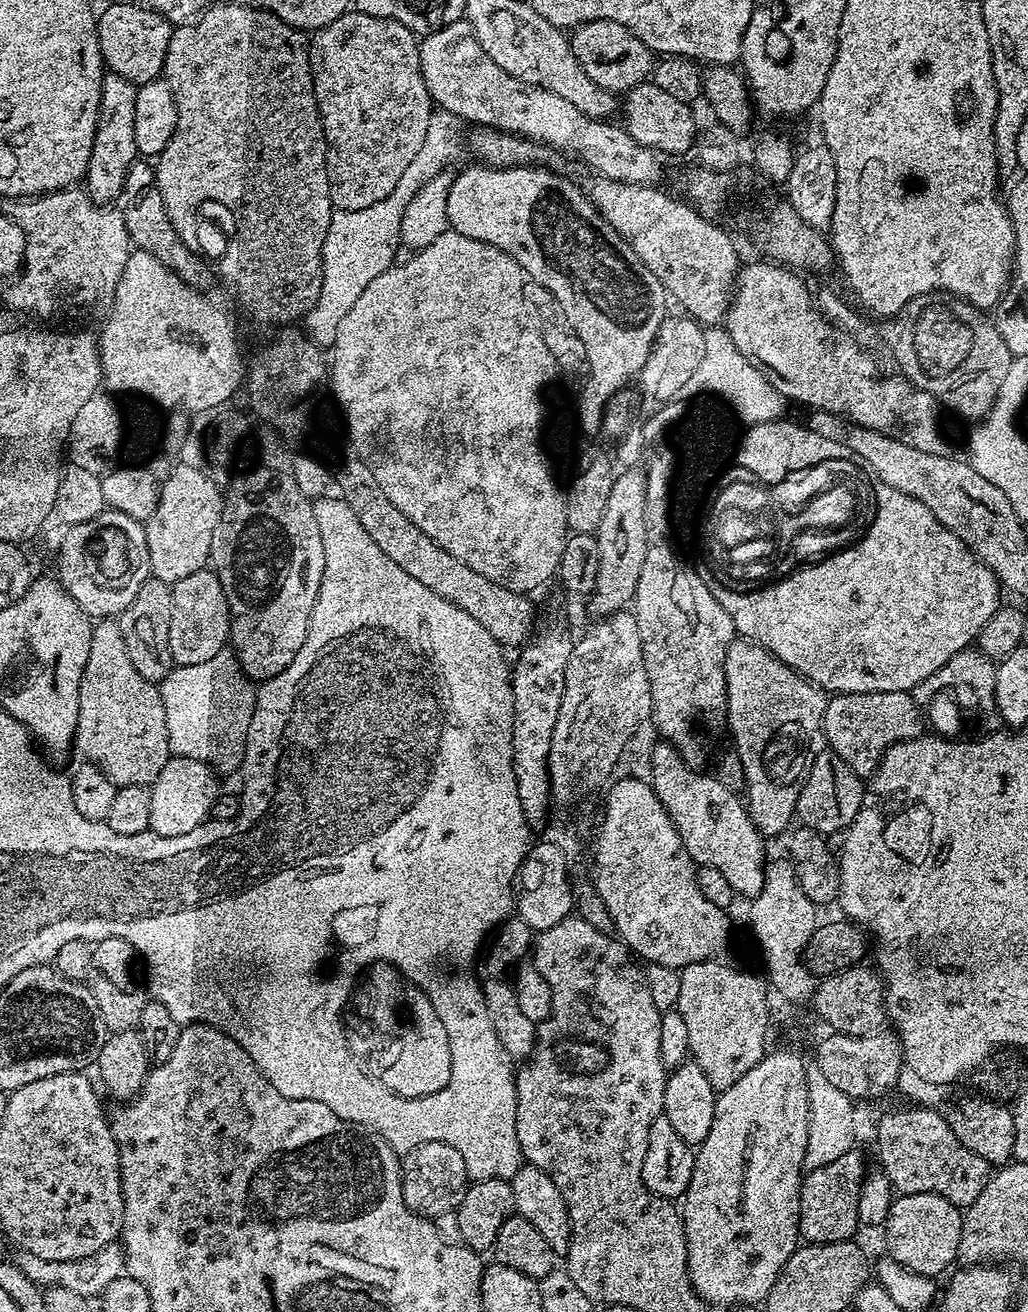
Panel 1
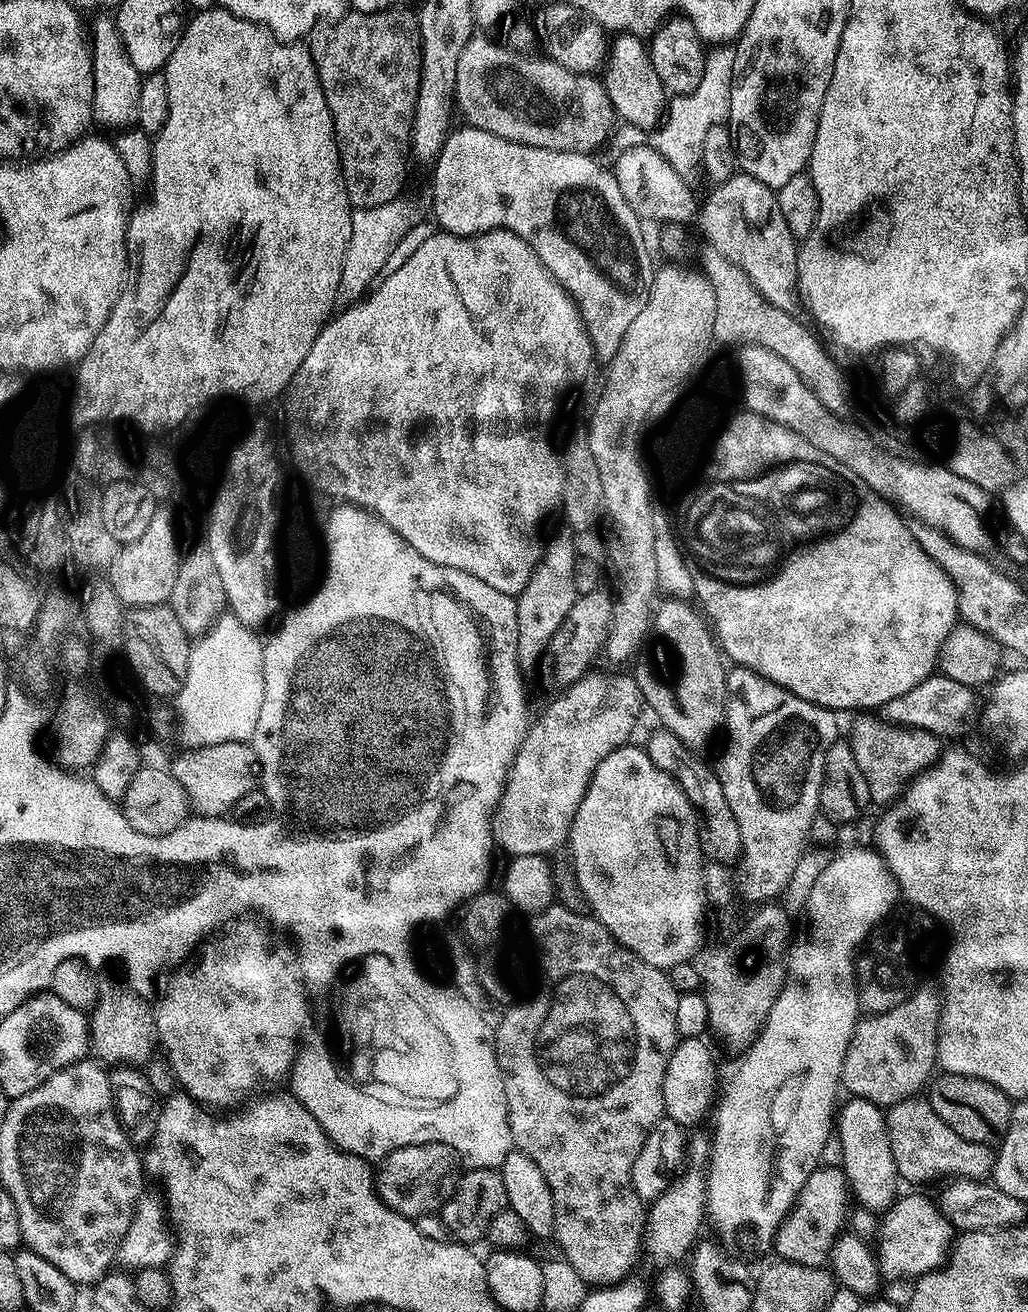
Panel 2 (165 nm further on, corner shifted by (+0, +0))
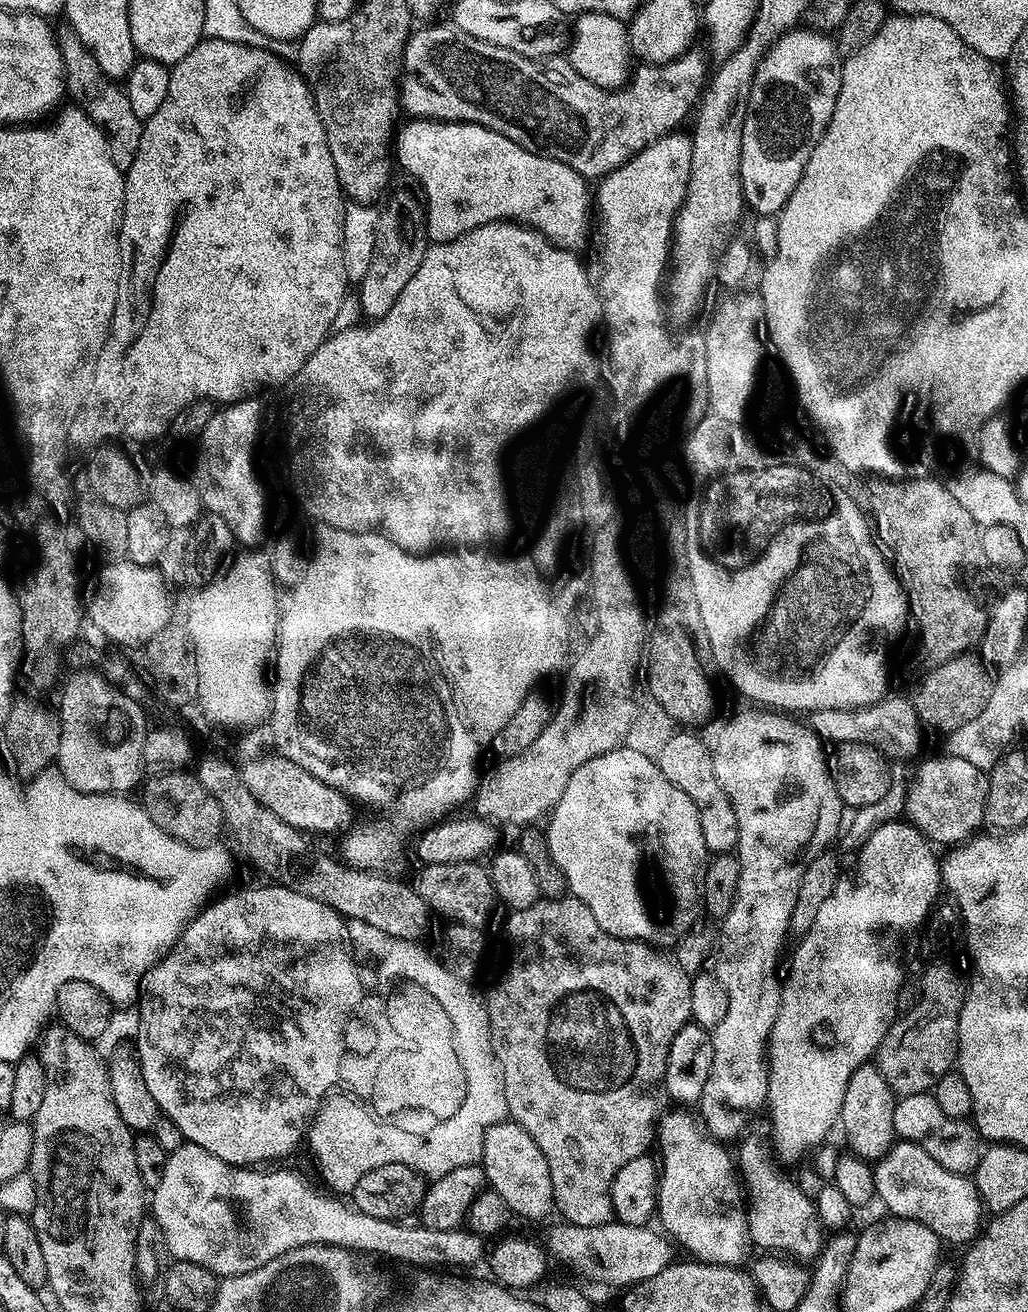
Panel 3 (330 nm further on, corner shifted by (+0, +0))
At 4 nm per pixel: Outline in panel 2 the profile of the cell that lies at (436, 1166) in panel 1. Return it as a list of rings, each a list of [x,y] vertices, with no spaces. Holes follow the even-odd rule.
[[[419,1144],[402,1146],[385,1160],[379,1161],[374,1172],[374,1187],[380,1201],[398,1214],[415,1218],[428,1213],[439,1213],[452,1197],[462,1164],[456,1150],[445,1144]]]

